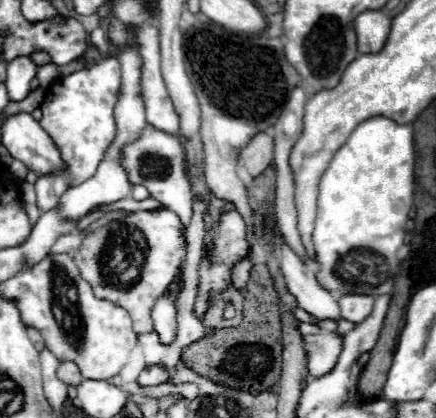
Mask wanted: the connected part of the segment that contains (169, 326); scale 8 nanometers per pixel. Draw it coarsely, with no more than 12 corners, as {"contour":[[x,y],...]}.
{"contour":[[162,296],[152,310],[164,344],[176,334],[176,298]]}

